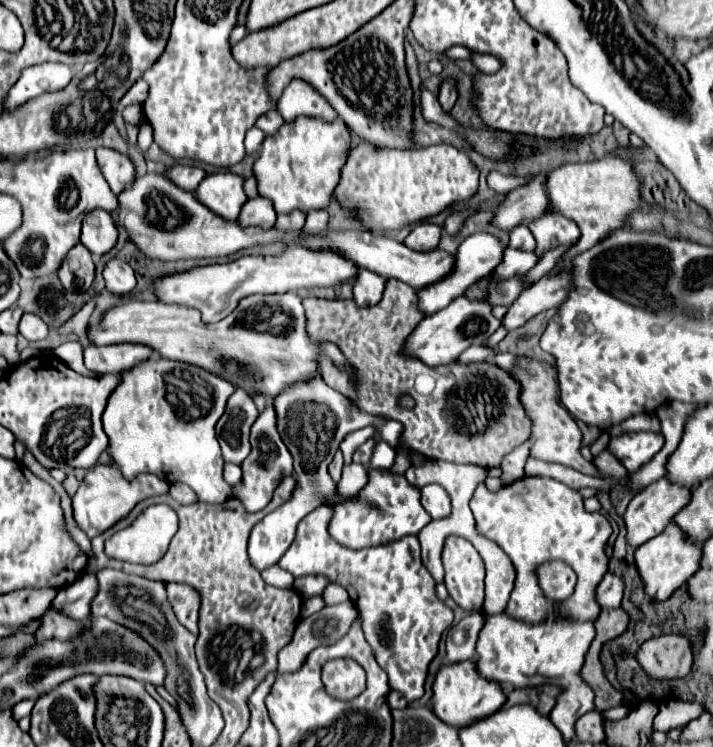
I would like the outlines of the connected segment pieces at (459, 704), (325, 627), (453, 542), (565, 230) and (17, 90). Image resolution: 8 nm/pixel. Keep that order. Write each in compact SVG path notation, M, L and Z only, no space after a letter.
M471 660L459 662L459 664L445 664L435 680L433 680L433 694L431 694L431 710L433 714L453 726L453 728L465 728L471 726L473 722L487 718L491 712L497 712L503 706L505 694L501 690L499 684L483 680L477 672L475 672L475 664Z
M351 602L337 606L325 606L319 610L319 620L301 620L293 634L293 640L279 652L277 672L295 672L307 652L317 646L331 646L339 642L355 622L357 612Z
M449 536L443 550L445 586L449 598L465 610L481 610L485 568L475 546L459 536Z
M545 212L541 218L529 222L527 226L537 240L535 254L539 258L557 246L571 246L579 240L579 226L561 214Z
M43 62L23 68L21 78L11 88L5 100L5 110L11 110L39 94L65 88L71 80L73 80L73 70L61 62Z

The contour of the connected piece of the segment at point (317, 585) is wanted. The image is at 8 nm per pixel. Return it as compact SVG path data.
M305 576L305 578L295 578L293 588L301 594L303 600L307 600L307 598L319 596L327 584L329 580L323 580L321 576Z

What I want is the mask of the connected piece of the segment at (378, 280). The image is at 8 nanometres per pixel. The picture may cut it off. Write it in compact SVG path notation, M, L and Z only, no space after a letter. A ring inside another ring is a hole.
M361 270L361 274L357 276L355 284L353 284L353 294L355 294L355 302L361 308L367 306L375 306L381 302L383 298L383 290L385 290L385 278L371 272L371 270Z

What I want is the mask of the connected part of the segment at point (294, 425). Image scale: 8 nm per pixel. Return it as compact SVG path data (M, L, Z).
M313 380L311 384L297 384L297 388L289 388L289 392L281 392L275 398L275 414L277 414L277 430L281 434L281 440L285 442L285 446L293 456L297 486L291 494L291 500L287 500L275 512L267 514L259 524L255 524L251 532L247 552L251 564L259 572L263 572L269 566L275 566L281 560L281 556L291 546L295 538L295 528L303 516L307 516L311 510L321 506L327 498L335 498L335 502L341 502L341 498L335 496L335 482L327 474L327 464L331 462L333 454L337 452L339 444L349 432L373 424L381 440L385 440L393 450L399 448L401 434L403 434L403 424L399 424L397 420L369 416L363 410L355 412L355 408L347 404L347 398L337 390L329 388L323 380Z

